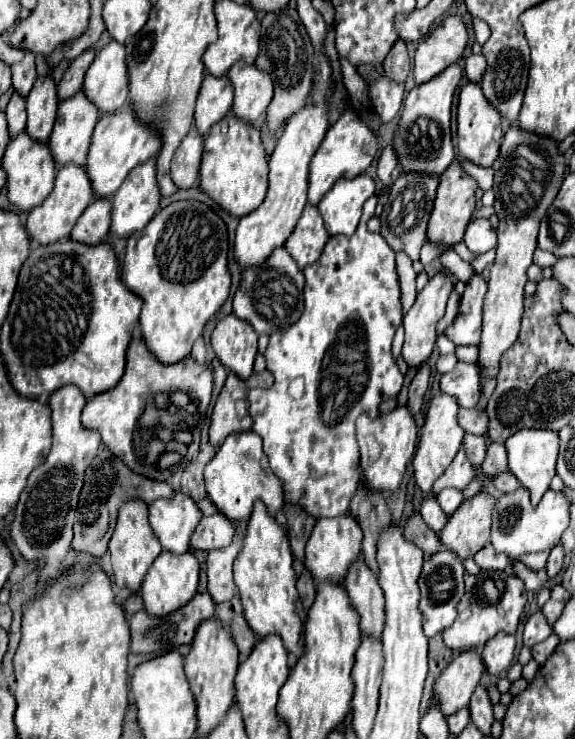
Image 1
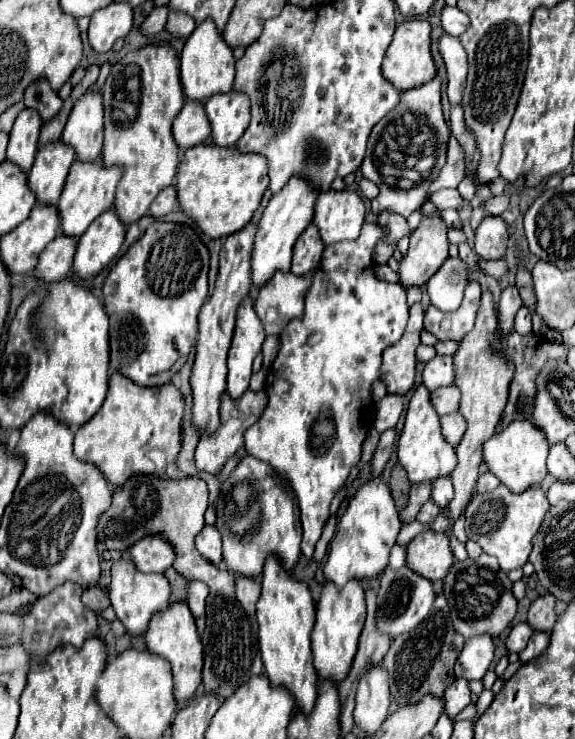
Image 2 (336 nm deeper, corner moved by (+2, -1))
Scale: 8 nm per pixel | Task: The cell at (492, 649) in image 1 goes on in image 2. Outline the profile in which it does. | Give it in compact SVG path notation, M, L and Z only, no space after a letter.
M476 635L466 641L464 649L456 659L456 677L468 681L482 679L494 657L494 643L490 635Z

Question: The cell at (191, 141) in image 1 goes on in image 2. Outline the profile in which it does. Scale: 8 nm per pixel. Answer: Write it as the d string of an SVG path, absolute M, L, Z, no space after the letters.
M166 187L166 189L154 199L154 203L150 205L150 215L156 217L156 219L160 219L160 217L168 215L168 213L174 209L174 205L176 205L176 189L174 189L174 187Z

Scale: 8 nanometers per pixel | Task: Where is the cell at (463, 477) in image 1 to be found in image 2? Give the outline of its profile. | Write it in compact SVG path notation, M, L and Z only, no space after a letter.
M420 481L414 483L410 487L408 493L408 503L404 507L404 511L400 511L400 519L416 519L416 513L420 511L420 507L430 499L430 491L432 491L432 483L430 481Z

